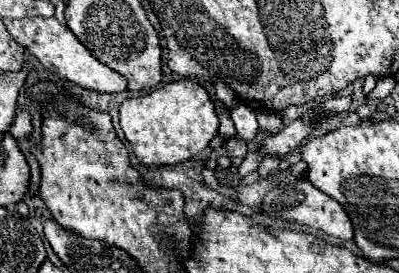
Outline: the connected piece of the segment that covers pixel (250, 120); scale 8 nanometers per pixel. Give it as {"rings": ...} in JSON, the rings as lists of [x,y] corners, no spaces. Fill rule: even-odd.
{"rings":[[[240,103],[238,107],[234,107],[230,111],[230,119],[234,123],[234,129],[236,129],[238,137],[242,137],[244,141],[252,141],[256,137],[258,121],[256,121],[256,113],[250,107]]]}

